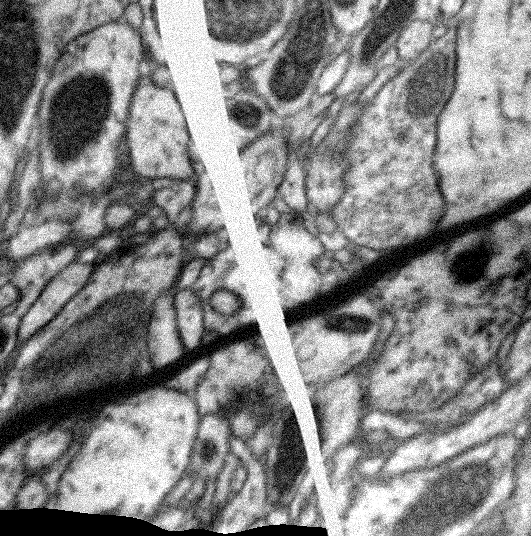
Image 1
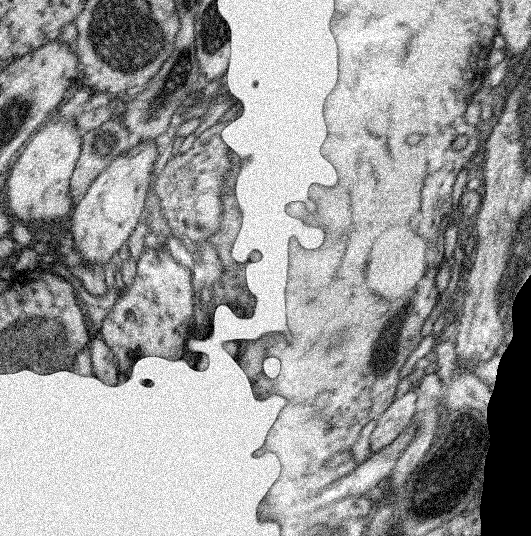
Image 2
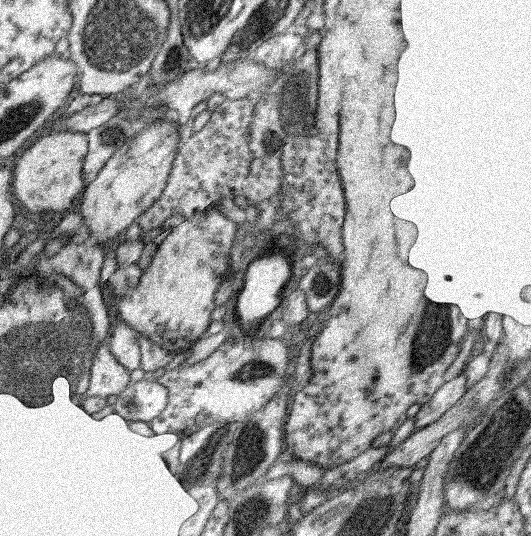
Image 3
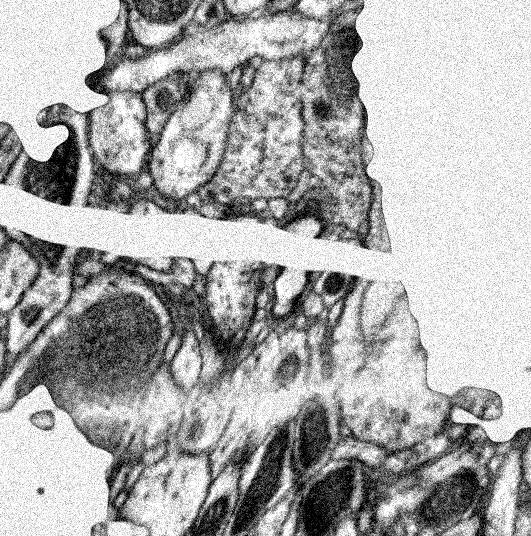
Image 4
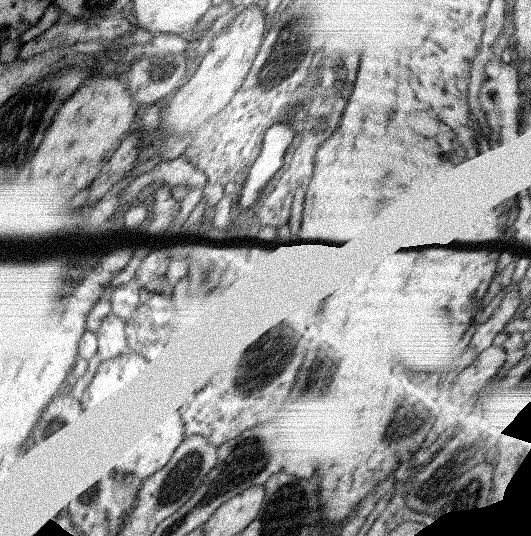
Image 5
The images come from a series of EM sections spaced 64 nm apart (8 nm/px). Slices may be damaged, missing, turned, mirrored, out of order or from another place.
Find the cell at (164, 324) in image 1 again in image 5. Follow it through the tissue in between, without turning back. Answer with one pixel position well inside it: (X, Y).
(113, 338)

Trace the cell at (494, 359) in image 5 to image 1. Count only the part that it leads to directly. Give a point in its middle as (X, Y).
(529, 346)

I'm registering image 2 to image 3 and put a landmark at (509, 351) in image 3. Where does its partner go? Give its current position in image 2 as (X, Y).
(463, 370)

